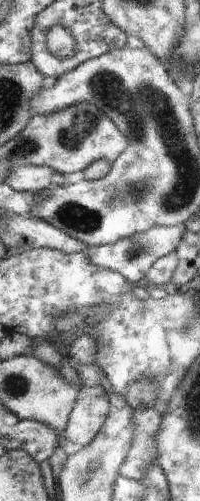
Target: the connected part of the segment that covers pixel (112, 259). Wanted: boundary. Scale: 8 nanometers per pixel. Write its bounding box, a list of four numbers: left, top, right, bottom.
[86,224,184,284]

